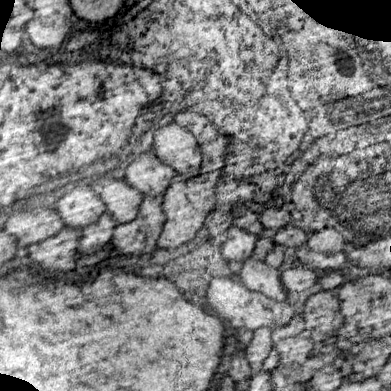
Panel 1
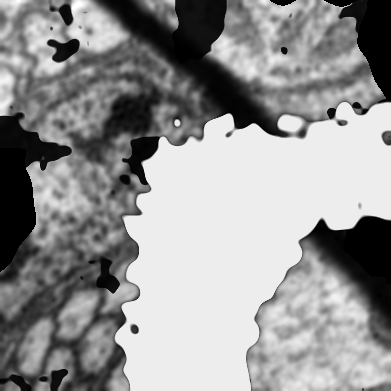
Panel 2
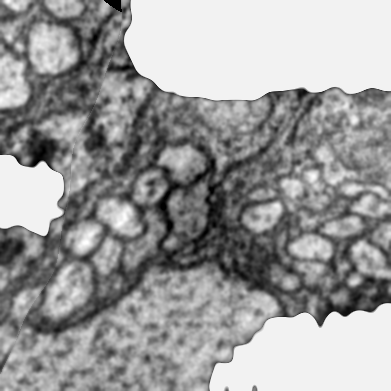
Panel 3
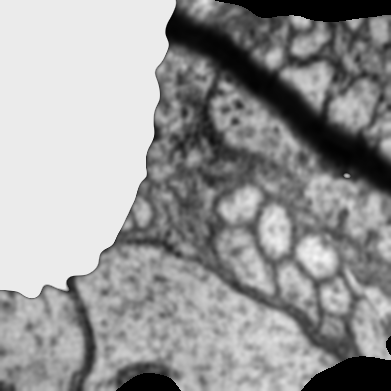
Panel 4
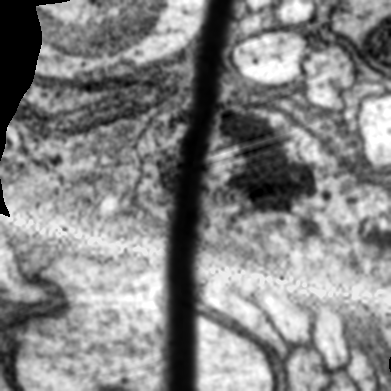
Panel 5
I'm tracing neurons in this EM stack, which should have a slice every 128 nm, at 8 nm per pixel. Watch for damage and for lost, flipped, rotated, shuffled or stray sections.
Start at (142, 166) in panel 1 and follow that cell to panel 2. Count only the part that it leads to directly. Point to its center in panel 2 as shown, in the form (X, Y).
(126, 287)

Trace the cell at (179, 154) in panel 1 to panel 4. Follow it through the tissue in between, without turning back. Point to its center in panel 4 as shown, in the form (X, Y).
(239, 205)

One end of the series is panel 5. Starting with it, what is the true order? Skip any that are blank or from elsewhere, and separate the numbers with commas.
5, 2, 4, 3, 1

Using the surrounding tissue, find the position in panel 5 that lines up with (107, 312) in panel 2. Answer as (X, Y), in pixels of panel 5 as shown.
(290, 316)

